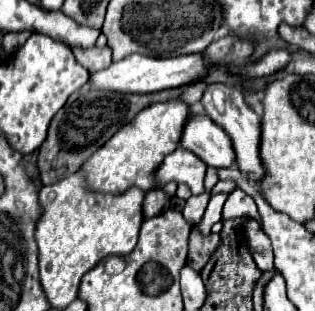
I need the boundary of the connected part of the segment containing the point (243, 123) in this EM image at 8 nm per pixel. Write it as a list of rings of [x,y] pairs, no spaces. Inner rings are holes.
[[[211,84],[205,92],[205,96],[201,98],[201,106],[205,110],[205,114],[217,124],[221,126],[233,140],[233,148],[237,152],[237,162],[239,162],[239,170],[243,174],[247,174],[247,178],[251,182],[259,182],[265,178],[265,168],[261,164],[259,158],[259,142],[261,142],[261,116],[257,112],[253,112],[245,100],[243,100],[243,92],[235,86],[225,86],[225,84]]]

